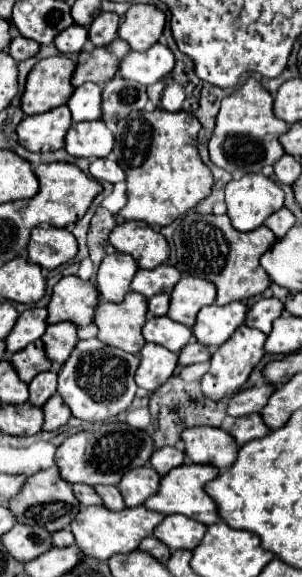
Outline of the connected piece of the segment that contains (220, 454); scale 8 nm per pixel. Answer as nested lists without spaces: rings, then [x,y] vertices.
[[[189,427],[181,433],[181,439],[185,443],[185,455],[193,463],[211,463],[225,469],[237,459],[239,445],[219,427]]]

